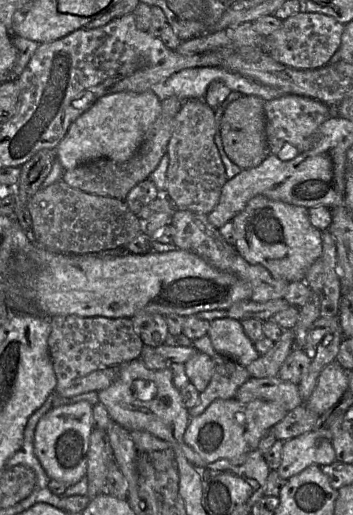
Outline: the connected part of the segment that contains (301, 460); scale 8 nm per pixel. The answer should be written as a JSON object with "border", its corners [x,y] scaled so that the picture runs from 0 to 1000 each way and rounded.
{"border":[[[884,835],[802,858],[796,901],[782,913],[816,932],[881,903],[921,905],[949,895],[941,856]]]}

